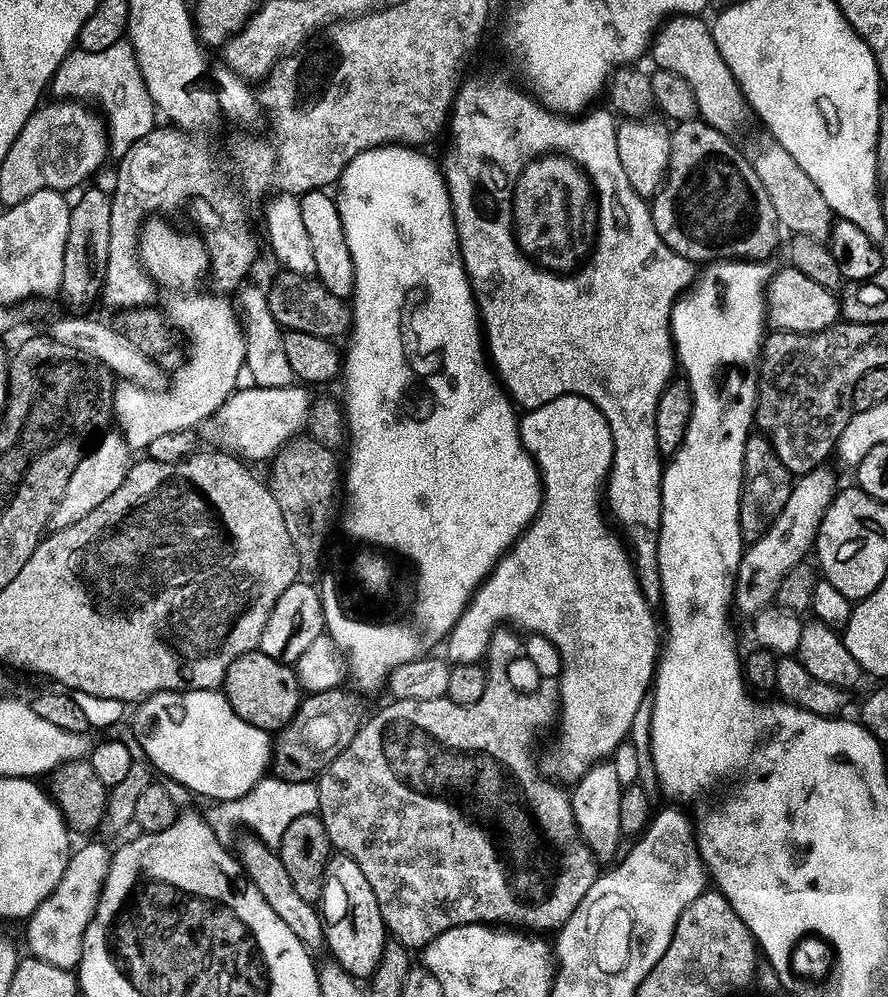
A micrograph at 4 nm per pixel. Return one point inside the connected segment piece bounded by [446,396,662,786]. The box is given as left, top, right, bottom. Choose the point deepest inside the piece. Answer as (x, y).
(566, 578)

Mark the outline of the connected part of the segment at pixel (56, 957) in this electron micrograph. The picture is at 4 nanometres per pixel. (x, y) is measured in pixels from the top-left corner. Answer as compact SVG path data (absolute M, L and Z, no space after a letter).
M84 844L68 857L68 865L58 882L56 889L34 909L27 917L27 951L50 966L75 969L82 954L82 938L86 926L96 913L100 901L100 892L104 889L108 867L112 861L112 852L104 844Z

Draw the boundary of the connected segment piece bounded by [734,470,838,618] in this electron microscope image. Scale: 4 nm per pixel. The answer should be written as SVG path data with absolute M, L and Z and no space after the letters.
M817 470L808 472L793 483L792 493L778 518L762 534L762 538L751 541L744 549L744 557L736 568L736 587L734 589L734 608L745 618L751 618L757 612L769 607L776 599L778 586L790 576L792 567L813 551L816 532L824 511L832 505L832 497L838 491L836 476L832 472Z

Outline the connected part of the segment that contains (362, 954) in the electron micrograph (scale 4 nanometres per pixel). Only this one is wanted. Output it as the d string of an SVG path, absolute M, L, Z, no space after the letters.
M343 854L329 855L318 911L322 921L322 940L332 951L329 952L331 959L341 964L353 978L371 977L384 953L386 929L378 910L378 898L374 898L374 890L370 890L370 882L366 882L366 874L362 874L354 858Z

